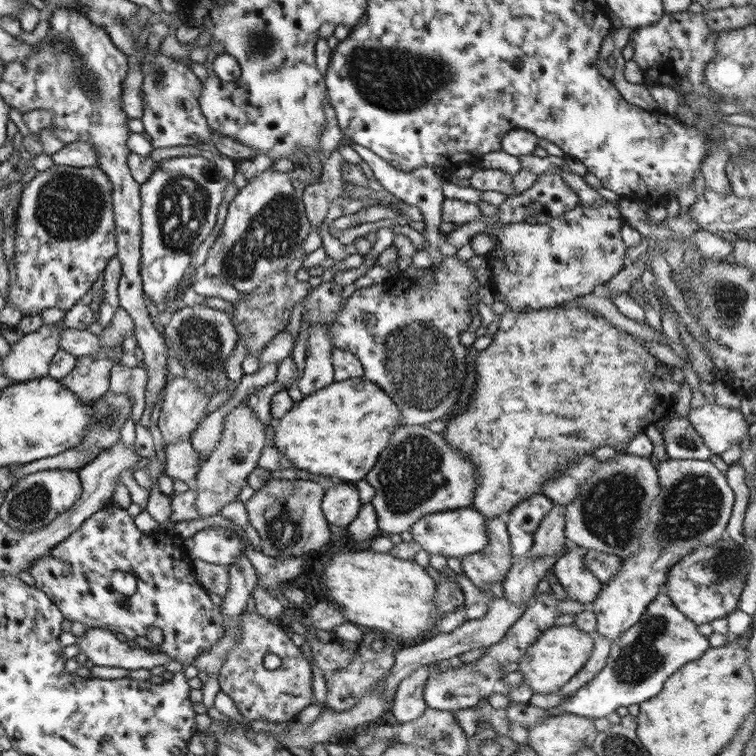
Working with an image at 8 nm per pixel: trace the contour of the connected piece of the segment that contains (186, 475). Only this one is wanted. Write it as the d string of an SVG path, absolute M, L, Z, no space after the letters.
M190 440L164 445L161 457L164 461L163 473L190 486L200 467L198 454L191 447Z

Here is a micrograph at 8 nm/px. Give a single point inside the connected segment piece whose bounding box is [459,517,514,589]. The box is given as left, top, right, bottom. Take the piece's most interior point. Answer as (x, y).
(491, 564)

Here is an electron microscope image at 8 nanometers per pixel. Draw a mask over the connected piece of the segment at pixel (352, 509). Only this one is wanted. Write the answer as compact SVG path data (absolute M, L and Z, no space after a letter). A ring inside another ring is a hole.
M340 481L324 492L320 504L324 519L335 527L347 526L360 506L356 487Z

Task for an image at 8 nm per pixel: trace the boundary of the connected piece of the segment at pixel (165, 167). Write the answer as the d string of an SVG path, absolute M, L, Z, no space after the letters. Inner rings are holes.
M179 156L159 162L147 182L140 185L140 263L139 274L142 292L147 301L161 308L163 299L169 291L176 288L186 268L197 250L197 247L211 233L216 221L219 203L224 195L226 180L217 170L214 162L198 156Z

